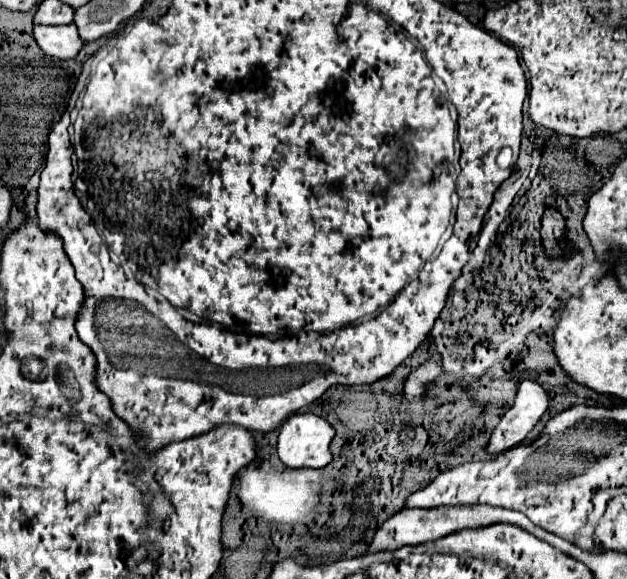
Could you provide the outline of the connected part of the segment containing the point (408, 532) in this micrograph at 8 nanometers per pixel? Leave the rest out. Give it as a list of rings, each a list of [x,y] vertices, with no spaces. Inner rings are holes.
[[[455,505],[455,509],[401,509],[399,513],[395,513],[391,519],[387,519],[377,529],[369,551],[399,549],[403,545],[421,545],[421,543],[441,539],[441,537],[445,537],[449,533],[455,533],[455,531],[461,531],[461,529],[477,529],[477,527],[485,527],[485,525],[493,525],[493,523],[519,525],[521,529],[529,531],[531,535],[535,535],[535,537],[551,543],[559,551],[561,551],[563,543],[569,543],[569,541],[563,541],[561,537],[555,537],[553,533],[547,533],[545,529],[539,529],[537,525],[533,525],[531,521],[527,521],[527,517],[523,517],[523,513],[519,513],[519,511],[499,509],[499,507],[491,507],[491,505]]]

